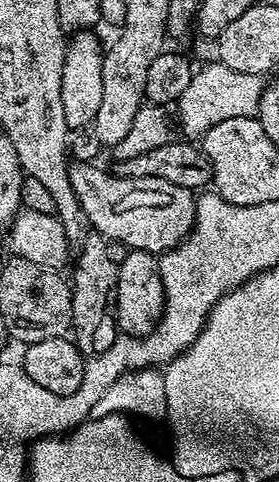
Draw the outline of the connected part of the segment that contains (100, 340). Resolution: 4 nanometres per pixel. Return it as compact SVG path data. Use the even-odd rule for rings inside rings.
M92 231L85 236L84 242L78 247L74 264L71 266L72 277L72 328L71 336L76 342L78 351L85 358L91 359L108 351L116 341L116 266L117 258L108 254L109 242L101 233ZM76 261L76 266L75 265Z

